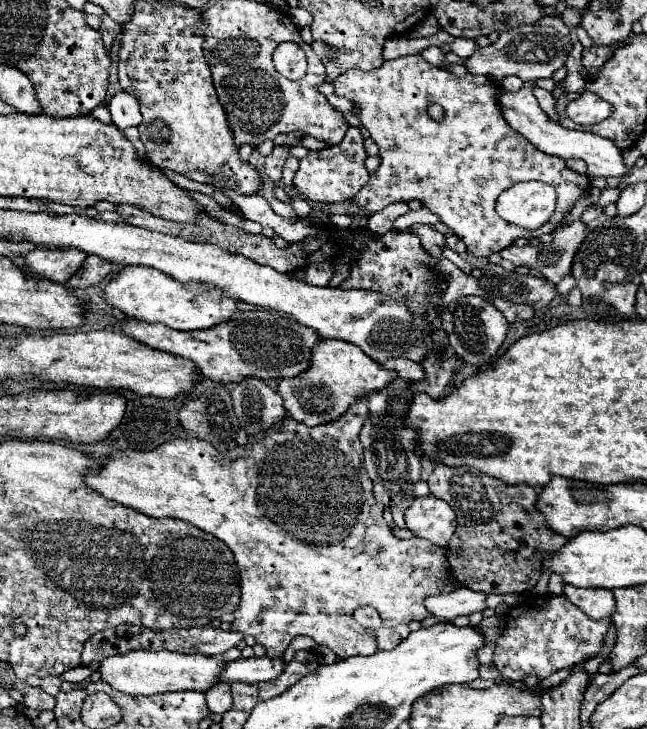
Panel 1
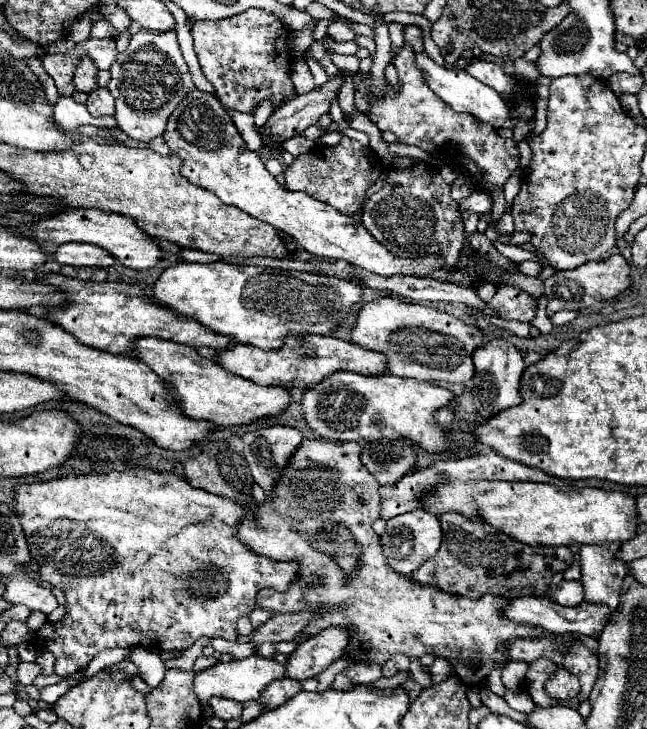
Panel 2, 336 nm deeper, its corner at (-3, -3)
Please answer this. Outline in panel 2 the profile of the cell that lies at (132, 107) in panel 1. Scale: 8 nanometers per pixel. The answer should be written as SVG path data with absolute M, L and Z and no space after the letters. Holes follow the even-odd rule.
M145 31L135 33L127 51L117 55L117 61L109 71L111 81L107 89L115 97L117 125L123 133L141 143L147 143L165 131L167 117L171 115L175 105L181 103L183 95L193 87L191 73L181 55L175 31L159 35Z

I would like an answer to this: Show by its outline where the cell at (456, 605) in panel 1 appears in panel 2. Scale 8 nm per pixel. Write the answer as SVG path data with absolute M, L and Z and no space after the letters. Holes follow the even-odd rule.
M515 597L515 599L507 601L507 605L501 609L501 613L505 619L509 619L513 623L543 627L549 633L575 633L575 635L591 635L591 637L597 637L609 621L607 607L591 607L591 603L587 603L587 601L577 607L563 607L555 601L551 601L549 597Z

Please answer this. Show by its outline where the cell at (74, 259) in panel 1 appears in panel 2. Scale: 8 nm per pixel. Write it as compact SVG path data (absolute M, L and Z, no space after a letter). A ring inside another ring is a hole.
M83 243L59 245L53 257L57 263L73 265L73 267L109 267L115 263L115 259L107 251Z

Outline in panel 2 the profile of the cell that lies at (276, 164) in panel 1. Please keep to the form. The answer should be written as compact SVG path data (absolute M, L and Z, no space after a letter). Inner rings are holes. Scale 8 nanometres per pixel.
M295 137L295 139L287 139L287 143L283 145L283 151L287 151L287 153L291 153L291 155L295 155L295 157L299 157L299 155L303 155L303 153L307 153L307 151L311 151L315 147L315 143L313 141L309 141L309 139L305 139L305 137Z

